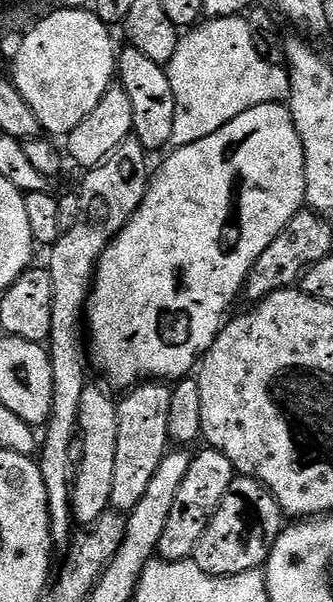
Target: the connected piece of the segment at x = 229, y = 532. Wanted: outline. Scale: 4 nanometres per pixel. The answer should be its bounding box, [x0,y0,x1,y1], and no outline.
[194,477,282,575]

